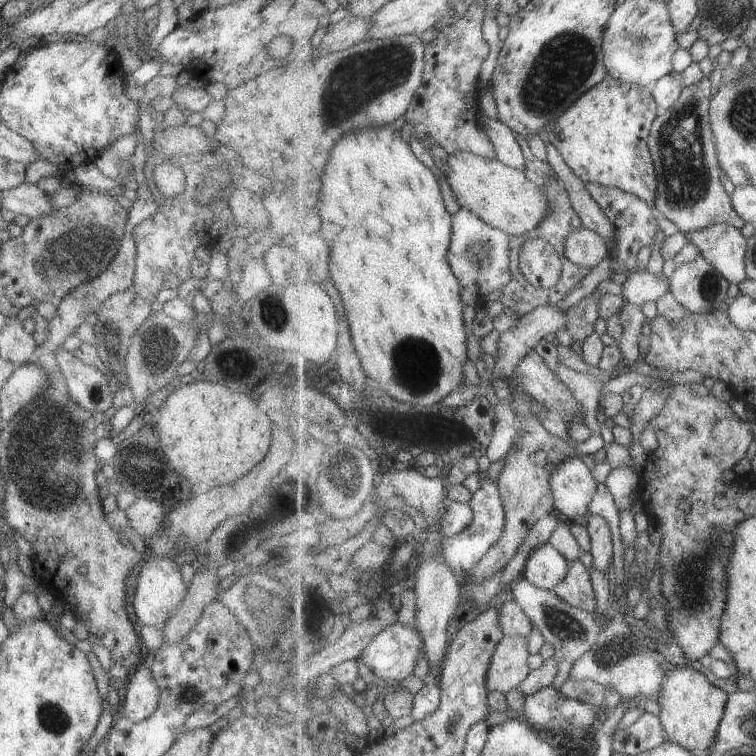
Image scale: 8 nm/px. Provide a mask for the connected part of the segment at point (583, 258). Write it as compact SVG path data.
M582 226L568 236L567 257L584 268L596 268L610 253L608 240L588 226Z

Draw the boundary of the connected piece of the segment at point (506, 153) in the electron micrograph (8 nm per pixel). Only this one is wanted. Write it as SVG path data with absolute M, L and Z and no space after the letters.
M489 119L485 131L495 142L499 159L504 164L517 169L526 168L528 160L520 140L516 138L515 130L504 121Z

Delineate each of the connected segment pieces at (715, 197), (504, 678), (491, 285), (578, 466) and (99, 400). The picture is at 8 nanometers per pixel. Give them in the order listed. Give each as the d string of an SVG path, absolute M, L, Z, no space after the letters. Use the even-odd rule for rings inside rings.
M704 78L686 87L670 110L661 111L649 138L659 176L655 210L661 218L668 218L676 224L679 232L686 234L720 223L744 228L747 222L736 212L733 196L724 186L723 165L711 121L712 96L712 79Z
M504 636L498 650L495 652L491 671L488 675L488 686L491 692L510 692L520 687L520 684L533 671L528 664L530 658L529 640L518 636Z
M461 208L455 215L454 234L452 236L451 251L448 252L448 258L450 258L454 272L456 276L459 276L460 284L463 284L462 300L464 300L464 306L475 306L476 308L490 309L491 303L486 300L488 295L496 290L503 290L505 286L508 286L514 278L514 272L511 268L511 243L513 236L508 234L504 229L492 226L488 224L486 220L482 220L478 214L472 212L467 208ZM474 244L482 244L488 252L490 252L490 258L488 261L483 261L479 264L474 264L470 258L468 258L468 252L472 250Z
M582 455L570 456L552 476L552 488L557 512L569 523L586 522L591 516L590 508L600 488Z
M63 347L56 350L58 366L66 379L70 398L88 412L103 413L112 406L109 378L95 366L89 366Z

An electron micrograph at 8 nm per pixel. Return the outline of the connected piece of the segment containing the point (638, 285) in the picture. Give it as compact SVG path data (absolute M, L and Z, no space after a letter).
M647 270L632 274L623 285L623 297L637 305L658 302L662 296L672 291L670 277L663 275L660 278Z

